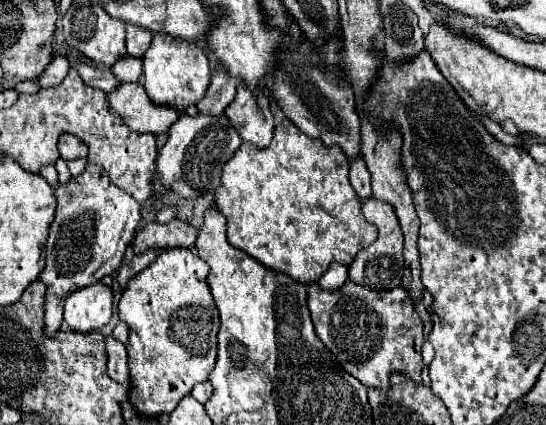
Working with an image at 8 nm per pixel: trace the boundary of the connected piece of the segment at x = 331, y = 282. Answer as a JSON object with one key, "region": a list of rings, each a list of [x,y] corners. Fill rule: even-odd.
{"region":[[[333,262],[329,266],[329,270],[319,278],[319,286],[325,288],[325,290],[337,290],[339,286],[343,286],[347,280],[347,266],[339,264],[339,262]]]}

